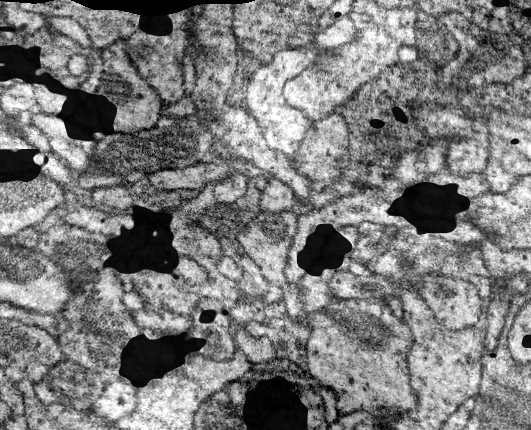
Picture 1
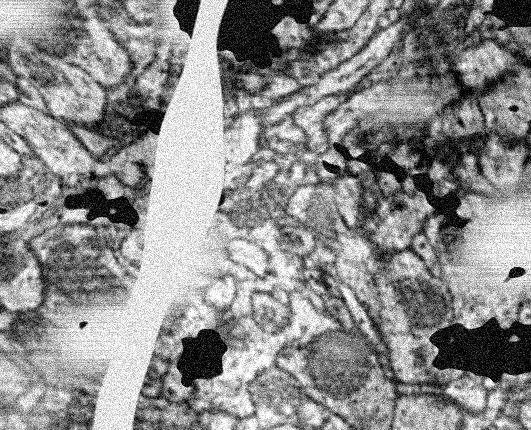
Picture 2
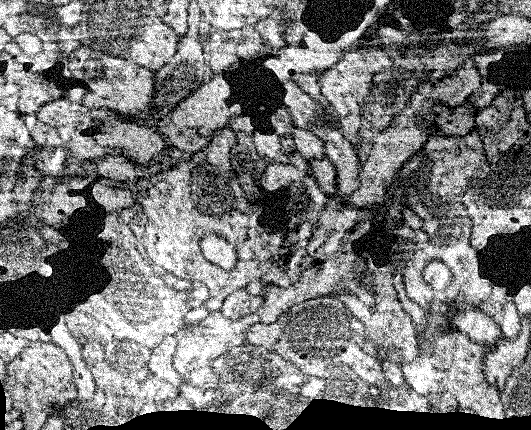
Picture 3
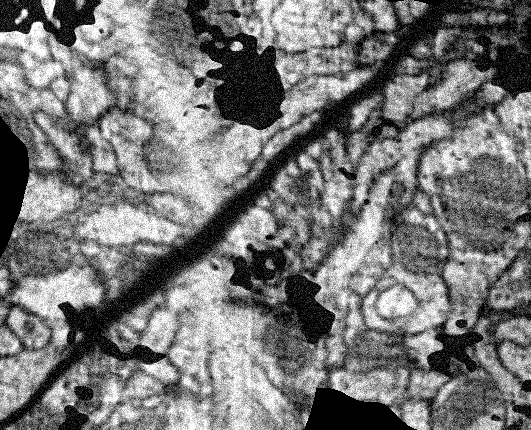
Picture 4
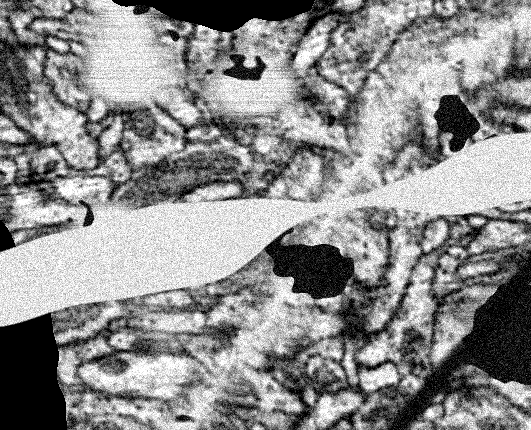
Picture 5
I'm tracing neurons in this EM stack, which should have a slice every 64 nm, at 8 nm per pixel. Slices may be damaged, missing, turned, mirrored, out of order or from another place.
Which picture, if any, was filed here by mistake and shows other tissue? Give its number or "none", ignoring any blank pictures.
none

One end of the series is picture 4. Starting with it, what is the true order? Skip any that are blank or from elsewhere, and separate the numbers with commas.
4, 3, 2, 1, 5

